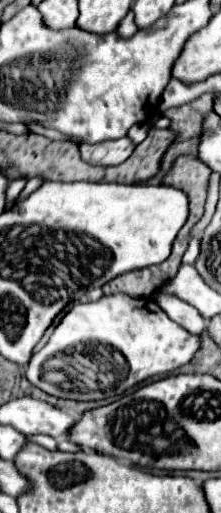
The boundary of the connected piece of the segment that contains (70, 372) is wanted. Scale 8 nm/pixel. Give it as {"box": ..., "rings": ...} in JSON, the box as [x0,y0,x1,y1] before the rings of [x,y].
{"box":[27,294,201,400],"rings":[[[127,294],[101,296],[97,302],[75,304],[57,324],[51,340],[27,364],[27,380],[55,398],[67,400],[105,400],[123,394],[147,378],[169,374],[189,364],[201,348],[201,336],[175,324],[153,298],[131,298]]]}

